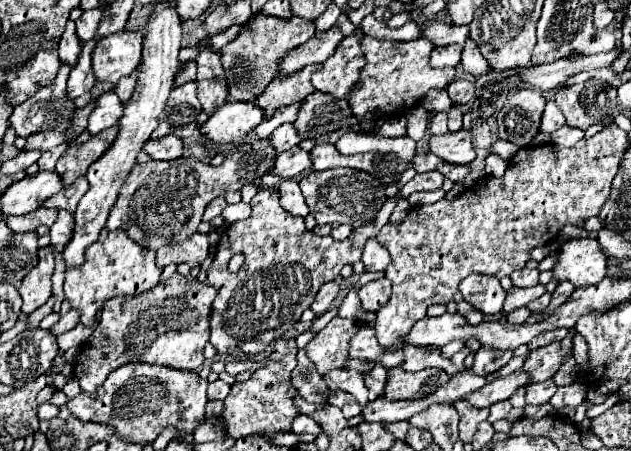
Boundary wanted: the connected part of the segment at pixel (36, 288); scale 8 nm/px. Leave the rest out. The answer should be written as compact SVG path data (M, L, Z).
M50 247L38 251L40 263L24 277L18 293L22 297L22 313L30 315L38 307L42 307L52 295L52 271L54 271L54 255Z

